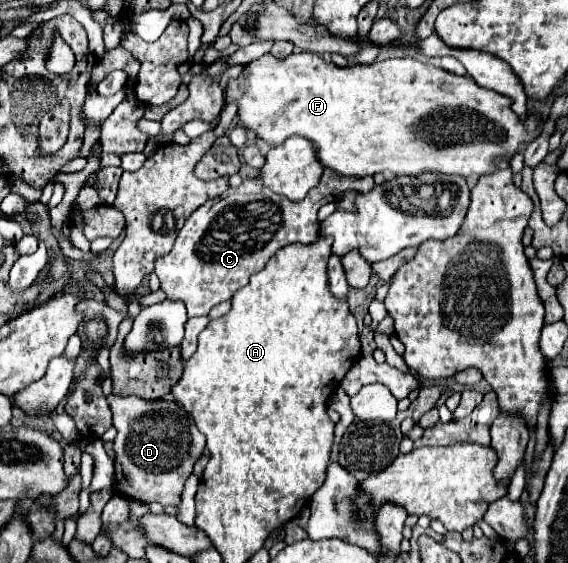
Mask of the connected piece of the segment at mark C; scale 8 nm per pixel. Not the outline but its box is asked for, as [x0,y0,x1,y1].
[156,169,372,318]

